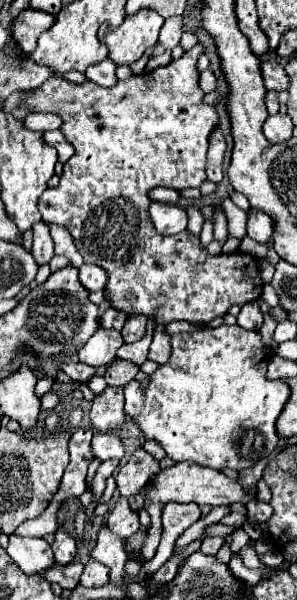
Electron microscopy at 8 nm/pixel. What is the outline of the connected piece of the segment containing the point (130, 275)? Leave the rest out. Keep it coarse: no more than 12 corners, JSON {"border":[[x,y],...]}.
{"border":[[196,61],[112,87],[50,77],[72,161],[38,199],[128,317],[212,321],[258,259],[162,237],[158,185],[200,187]]}

